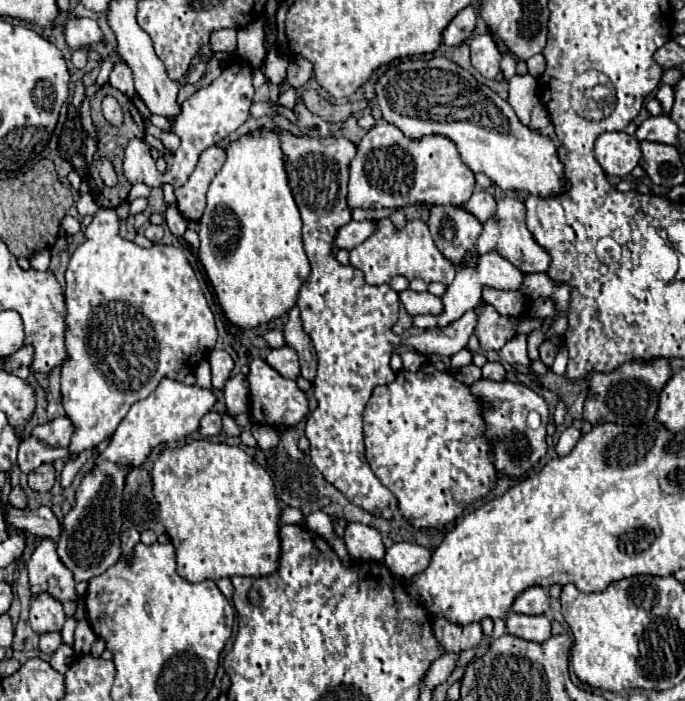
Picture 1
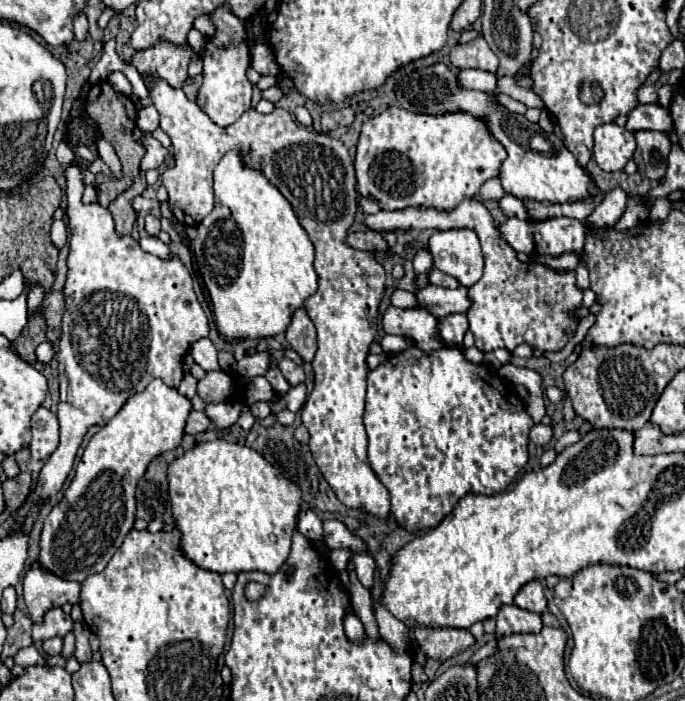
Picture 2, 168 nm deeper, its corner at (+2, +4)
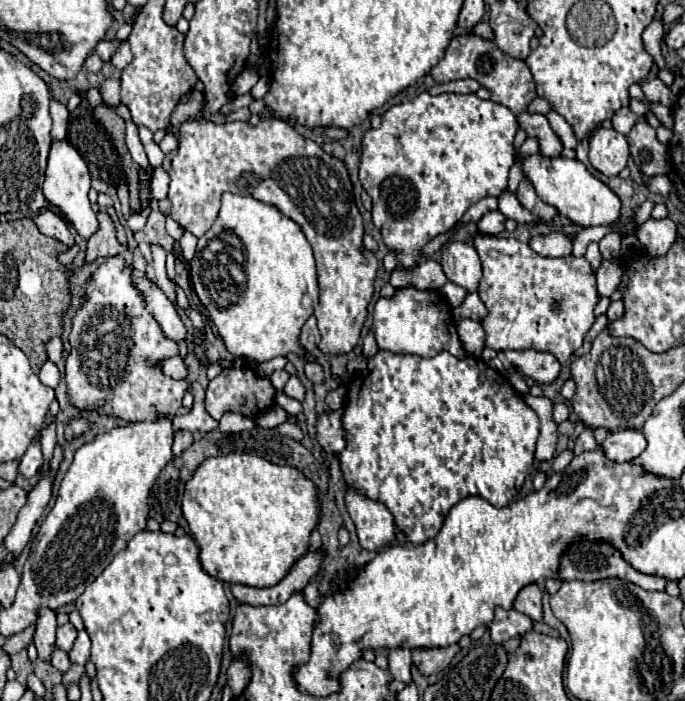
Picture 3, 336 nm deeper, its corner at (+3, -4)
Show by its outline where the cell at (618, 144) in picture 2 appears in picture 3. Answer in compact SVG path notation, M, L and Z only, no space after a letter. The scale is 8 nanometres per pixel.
M598 129L590 139L590 163L606 177L618 175L630 157L628 141L614 129Z

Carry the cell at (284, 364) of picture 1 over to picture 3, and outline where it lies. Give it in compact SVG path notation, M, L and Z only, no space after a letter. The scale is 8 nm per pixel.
M290 375L286 387L284 387L284 393L290 397L290 399L296 399L296 401L302 401L304 399L304 387L300 383L300 379L296 375Z

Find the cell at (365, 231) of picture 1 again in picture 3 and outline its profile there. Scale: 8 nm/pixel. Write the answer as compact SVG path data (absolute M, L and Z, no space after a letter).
M474 235L474 247L482 261L482 281L478 287L478 295L488 309L486 319L482 319L482 327L486 333L484 345L494 351L544 351L552 353L560 363L568 361L572 353L582 345L584 335L594 323L594 307L598 303L596 293L596 277L590 273L590 263L584 257L540 257L536 255L528 243L520 243L518 239L506 239L498 235Z

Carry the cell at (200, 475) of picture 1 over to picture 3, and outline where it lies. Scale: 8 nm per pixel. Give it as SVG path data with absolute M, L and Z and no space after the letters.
M228 453L204 459L186 483L182 497L182 515L188 521L190 533L200 549L202 569L226 583L240 583L248 587L272 587L276 585L290 565L308 551L310 533L318 523L316 489L294 467L272 465L250 453Z

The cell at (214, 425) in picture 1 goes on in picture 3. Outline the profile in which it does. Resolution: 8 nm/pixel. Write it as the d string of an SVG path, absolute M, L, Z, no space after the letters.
M176 431L176 435L174 435L174 445L172 445L174 455L178 457L186 447L190 447L190 443L194 443L194 437L192 437L190 431Z

